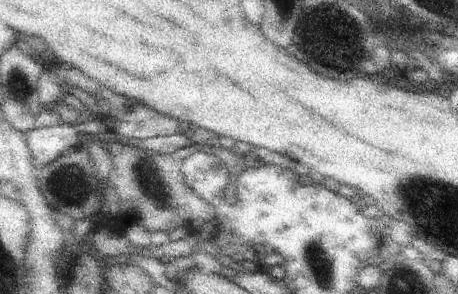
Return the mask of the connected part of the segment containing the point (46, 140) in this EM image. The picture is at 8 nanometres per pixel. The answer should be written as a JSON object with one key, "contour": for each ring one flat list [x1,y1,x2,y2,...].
{"contour":[[64,122,56,127,35,127,26,133,32,163,40,170,64,155,70,147,79,146,81,142,78,128]]}

